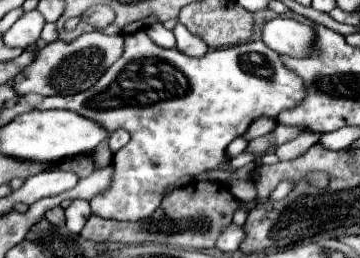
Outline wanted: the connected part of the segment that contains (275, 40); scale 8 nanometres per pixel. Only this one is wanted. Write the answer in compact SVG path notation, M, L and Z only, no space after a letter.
M273 17L261 27L261 41L279 55L305 57L311 51L313 29L289 17Z

